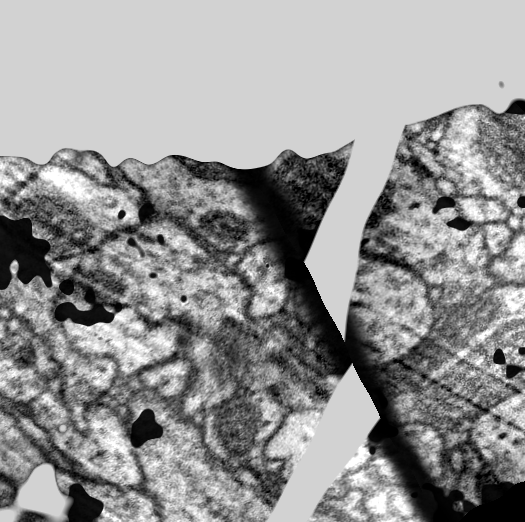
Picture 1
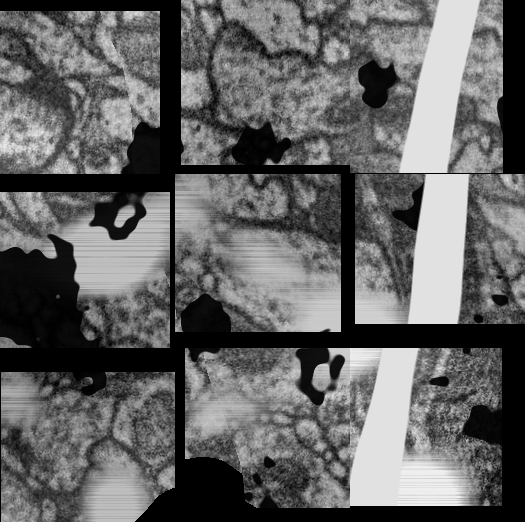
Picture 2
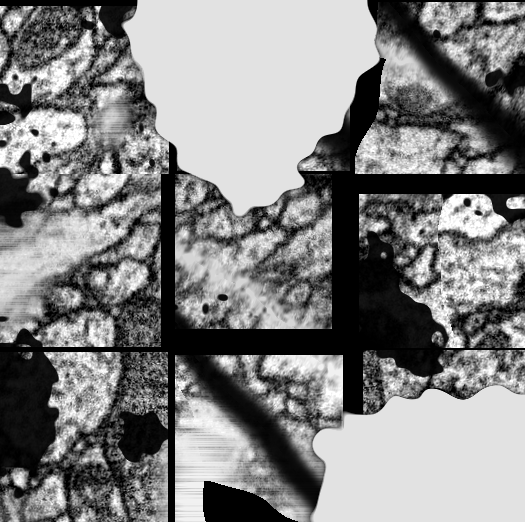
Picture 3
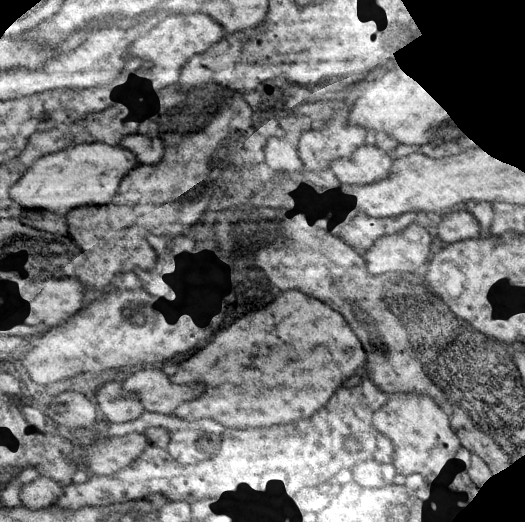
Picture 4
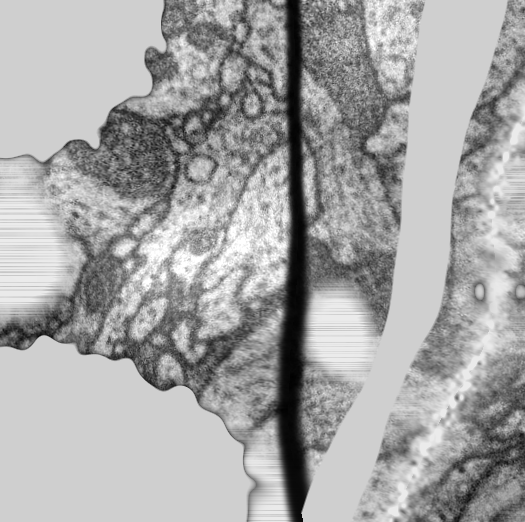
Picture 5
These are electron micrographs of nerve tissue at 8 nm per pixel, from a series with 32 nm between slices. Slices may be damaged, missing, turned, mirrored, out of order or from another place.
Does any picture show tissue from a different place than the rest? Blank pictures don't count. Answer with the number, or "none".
none

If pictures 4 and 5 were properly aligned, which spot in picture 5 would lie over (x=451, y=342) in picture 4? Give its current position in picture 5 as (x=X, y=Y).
(x=344, y=50)

